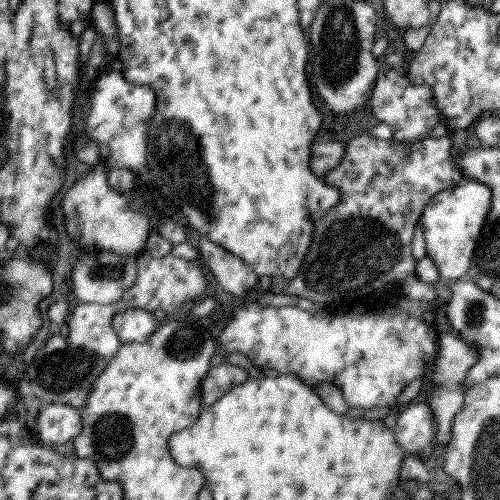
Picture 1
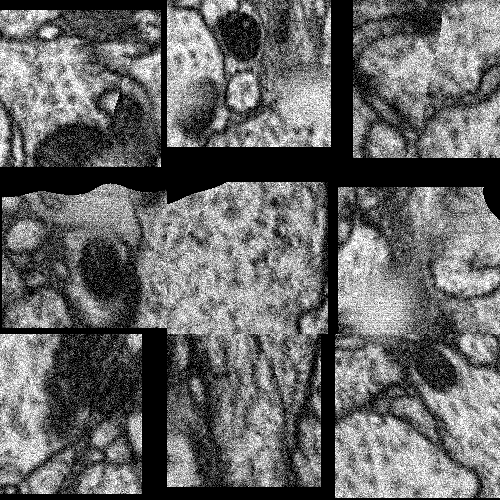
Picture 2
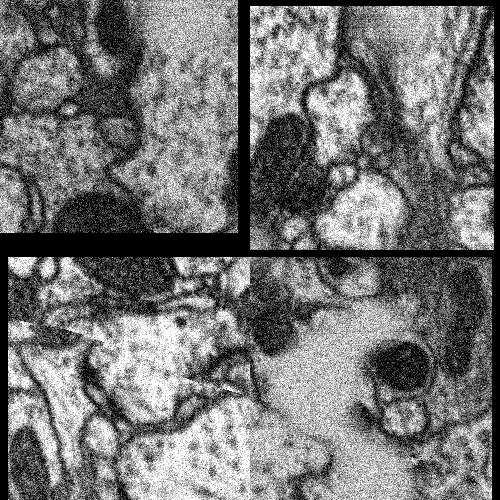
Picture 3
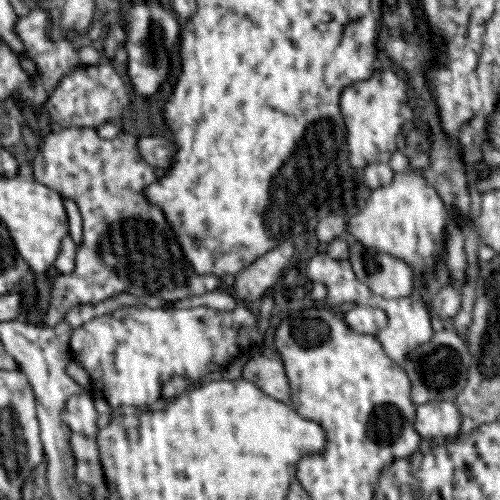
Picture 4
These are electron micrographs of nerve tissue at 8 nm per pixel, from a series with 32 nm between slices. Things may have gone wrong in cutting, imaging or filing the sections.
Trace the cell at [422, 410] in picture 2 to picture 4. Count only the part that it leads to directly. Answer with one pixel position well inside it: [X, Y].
[270, 375]

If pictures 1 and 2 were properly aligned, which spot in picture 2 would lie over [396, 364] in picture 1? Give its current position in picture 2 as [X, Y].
[403, 85]

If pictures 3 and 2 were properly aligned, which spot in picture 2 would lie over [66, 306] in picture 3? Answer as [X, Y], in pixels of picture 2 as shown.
[378, 24]

